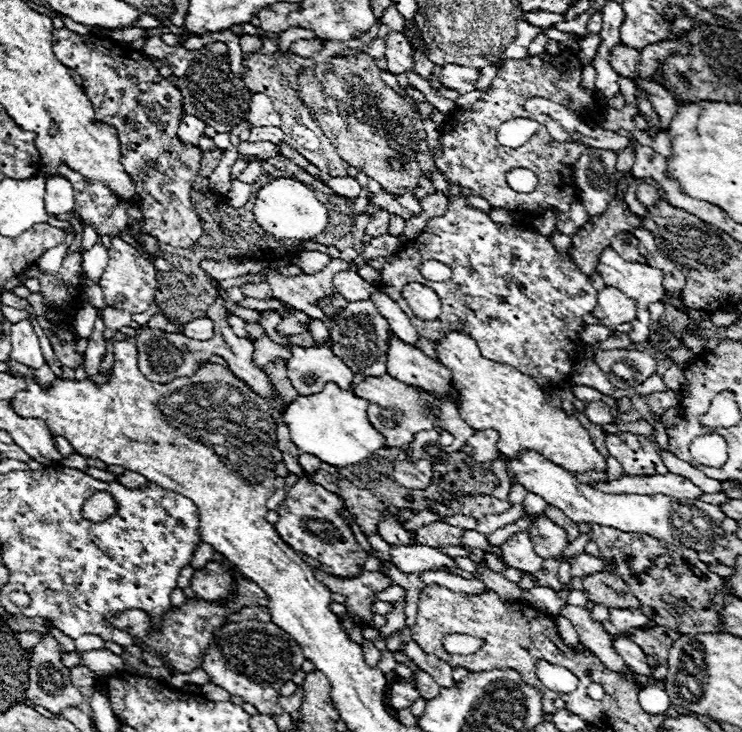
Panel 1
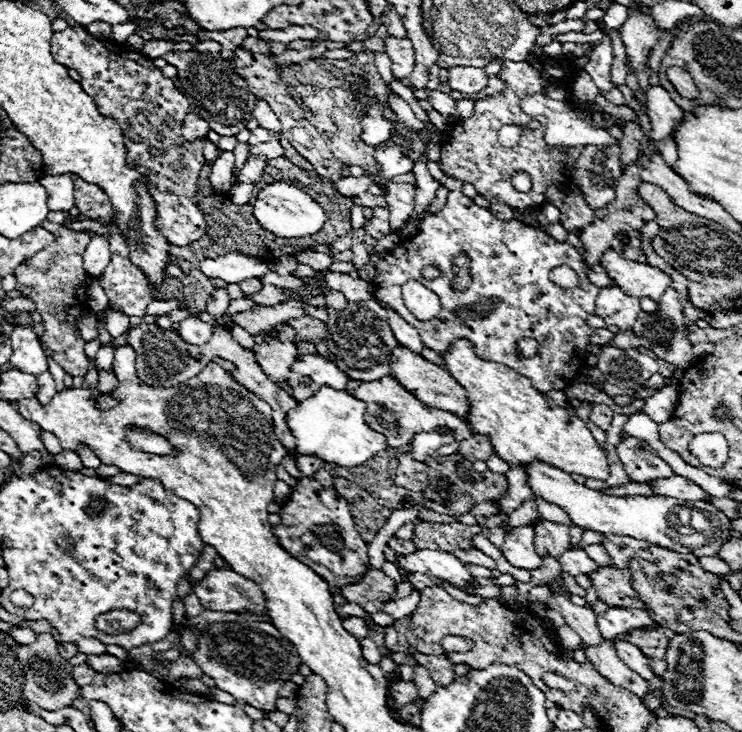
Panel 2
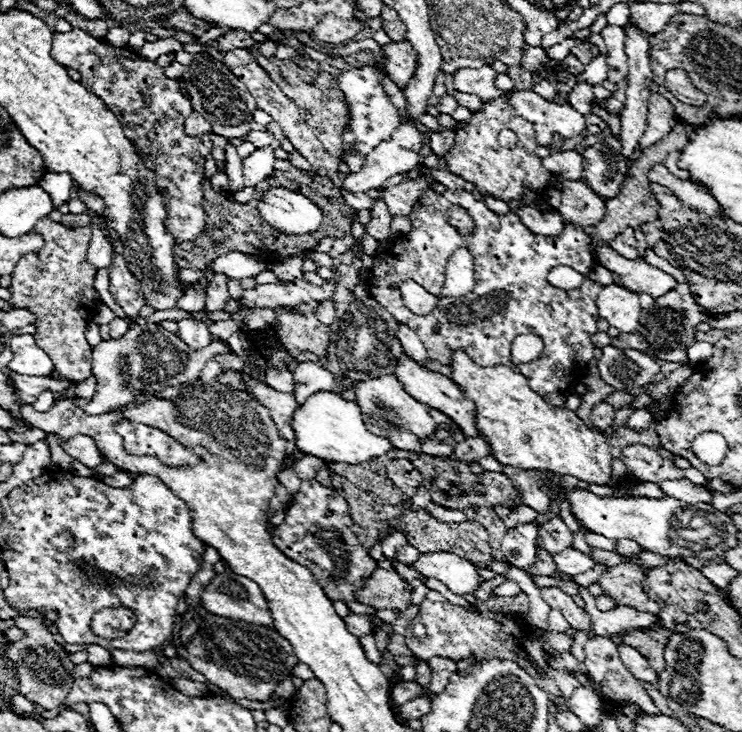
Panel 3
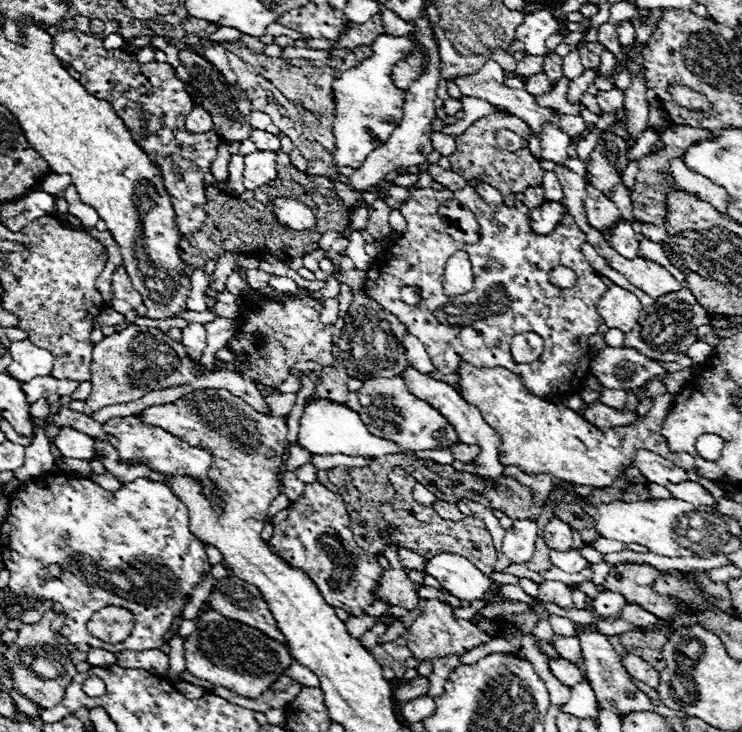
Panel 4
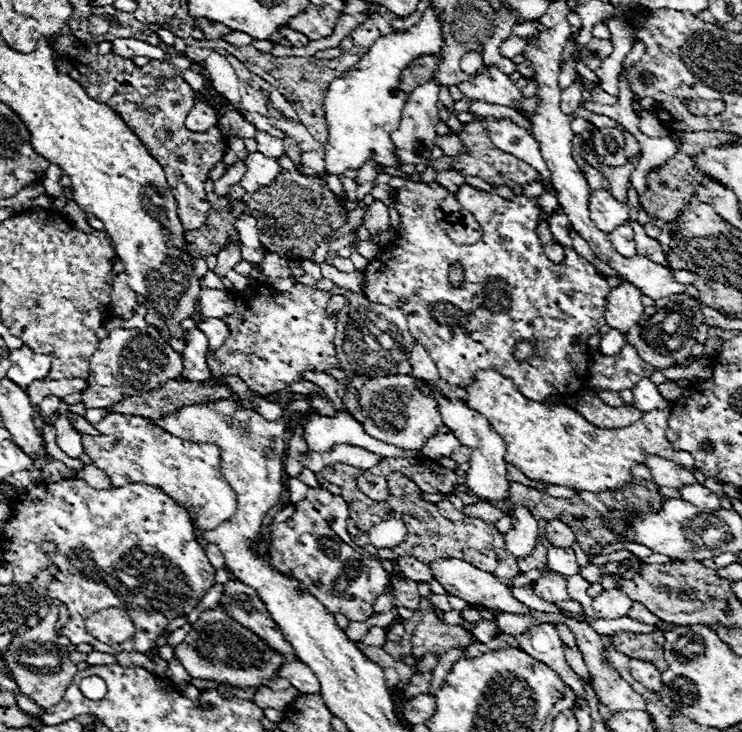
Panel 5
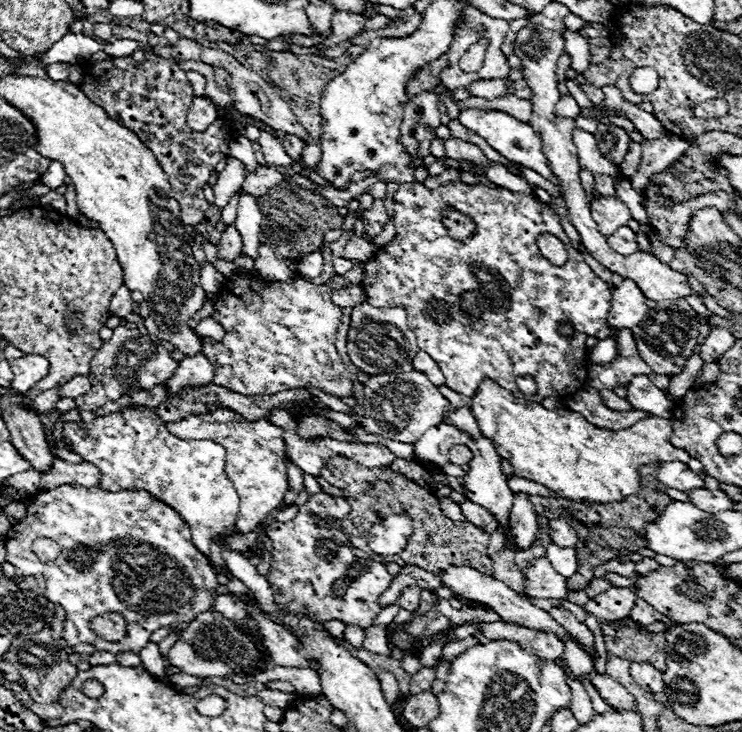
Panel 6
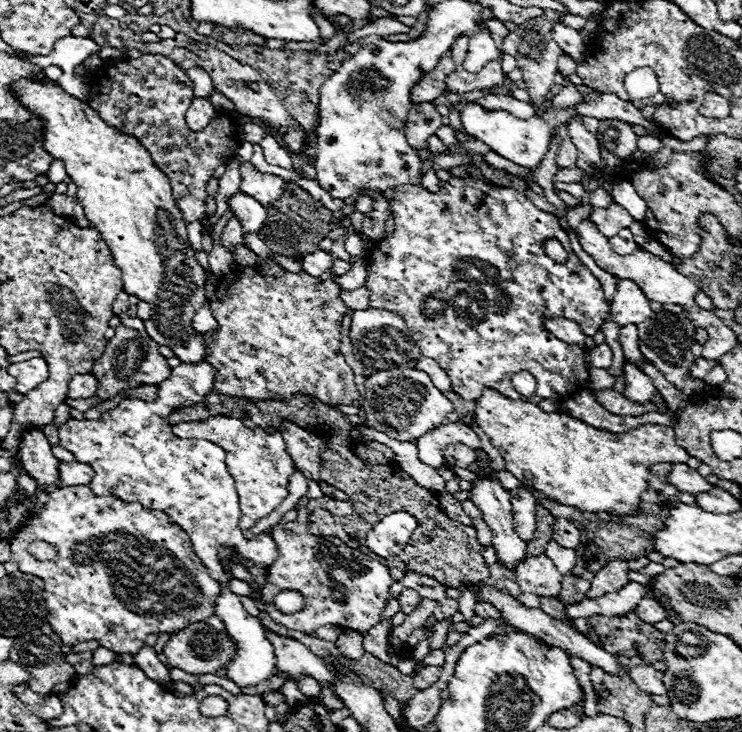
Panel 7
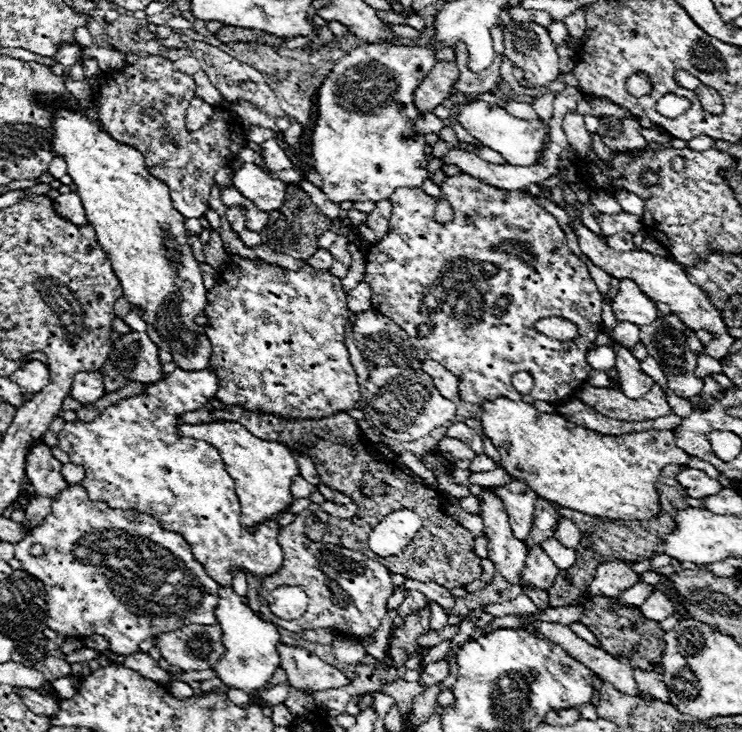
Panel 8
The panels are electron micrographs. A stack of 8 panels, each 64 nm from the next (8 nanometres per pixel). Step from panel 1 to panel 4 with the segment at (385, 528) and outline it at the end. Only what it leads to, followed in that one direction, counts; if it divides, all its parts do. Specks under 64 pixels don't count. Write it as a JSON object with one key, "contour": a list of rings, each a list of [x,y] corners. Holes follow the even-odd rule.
{"contour":[[[400,548],[400,550],[398,550],[398,558],[400,558],[400,564],[402,564],[404,568],[408,568],[408,570],[418,570],[418,572],[426,574],[426,570],[424,570],[426,560],[420,558],[418,554],[414,554],[414,552],[406,550],[406,548]]]}

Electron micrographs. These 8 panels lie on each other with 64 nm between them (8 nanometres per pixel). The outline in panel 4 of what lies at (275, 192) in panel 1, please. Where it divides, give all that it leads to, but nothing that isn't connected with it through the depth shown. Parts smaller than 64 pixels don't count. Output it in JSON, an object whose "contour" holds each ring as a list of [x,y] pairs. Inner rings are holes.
{"contour":[[[278,198],[274,208],[276,208],[278,220],[284,222],[292,230],[306,230],[314,226],[314,214],[310,212],[310,208],[306,208],[300,202]]]}

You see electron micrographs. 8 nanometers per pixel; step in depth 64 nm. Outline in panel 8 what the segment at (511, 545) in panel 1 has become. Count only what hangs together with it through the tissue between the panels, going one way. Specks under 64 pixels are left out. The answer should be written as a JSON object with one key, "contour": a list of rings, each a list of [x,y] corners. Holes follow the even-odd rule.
{"contour":[[[512,480],[504,486],[494,486],[492,492],[502,498],[514,536],[518,540],[526,540],[532,530],[534,502],[536,502],[538,494],[534,490],[530,490],[530,486],[520,480]]]}

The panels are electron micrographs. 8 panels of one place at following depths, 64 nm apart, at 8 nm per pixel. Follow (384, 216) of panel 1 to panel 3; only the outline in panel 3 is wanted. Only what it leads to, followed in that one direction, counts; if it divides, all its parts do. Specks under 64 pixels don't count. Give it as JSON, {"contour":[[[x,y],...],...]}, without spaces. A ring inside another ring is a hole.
{"contour":[[[376,200],[372,212],[372,220],[366,224],[366,232],[376,240],[386,240],[390,236],[390,212],[382,200]]]}

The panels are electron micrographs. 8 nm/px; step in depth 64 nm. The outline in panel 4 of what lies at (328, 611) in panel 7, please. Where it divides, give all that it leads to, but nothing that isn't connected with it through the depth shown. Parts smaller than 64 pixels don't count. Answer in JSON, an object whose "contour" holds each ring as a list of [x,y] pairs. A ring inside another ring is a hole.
{"contour":[[[318,482],[306,484],[304,494],[296,502],[290,504],[288,518],[274,526],[274,532],[272,532],[272,538],[270,538],[270,546],[286,564],[304,570],[314,580],[314,584],[318,586],[320,594],[324,596],[324,600],[332,608],[344,608],[352,616],[362,616],[364,608],[374,602],[374,590],[378,588],[378,580],[380,580],[384,570],[376,562],[376,556],[370,556],[362,548],[356,546],[354,536],[352,536],[348,526],[350,526],[350,518],[348,518],[346,502],[342,500],[342,496],[330,492],[328,488],[324,488]]]}

